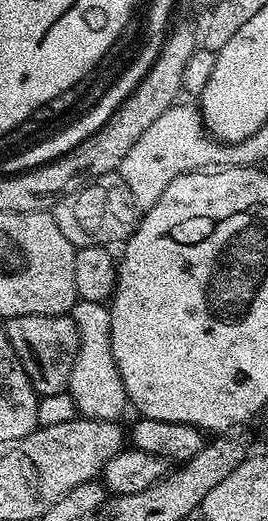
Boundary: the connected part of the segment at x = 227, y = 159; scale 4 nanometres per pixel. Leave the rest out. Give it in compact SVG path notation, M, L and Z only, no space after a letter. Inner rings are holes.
M174 104L167 108L167 112L163 112L163 116L159 116L159 120L154 120L151 128L147 128L147 132L139 136L137 143L121 161L121 179L127 184L127 188L131 188L131 196L142 211L152 208L155 200L163 196L163 188L167 188L171 180L184 174L234 165L234 147L218 142L210 135L201 122L201 112L196 105L181 105Z

